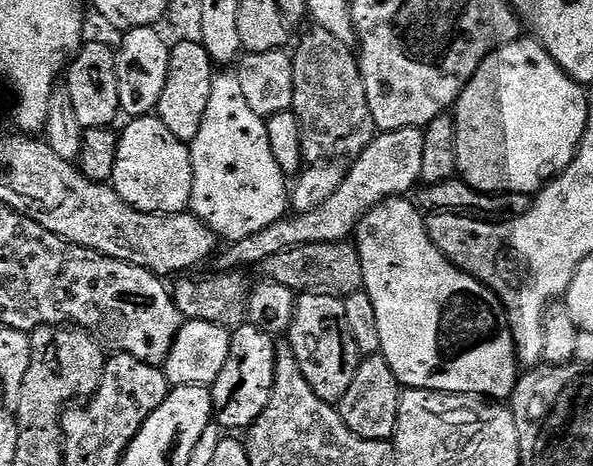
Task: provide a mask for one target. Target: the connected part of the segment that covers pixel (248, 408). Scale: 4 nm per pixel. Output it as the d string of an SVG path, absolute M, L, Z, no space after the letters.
M244 323L232 332L229 359L225 359L221 375L217 375L214 385L210 386L213 421L220 430L250 430L261 411L265 411L269 395L273 391L276 344L276 338L272 334L261 331L250 323Z

